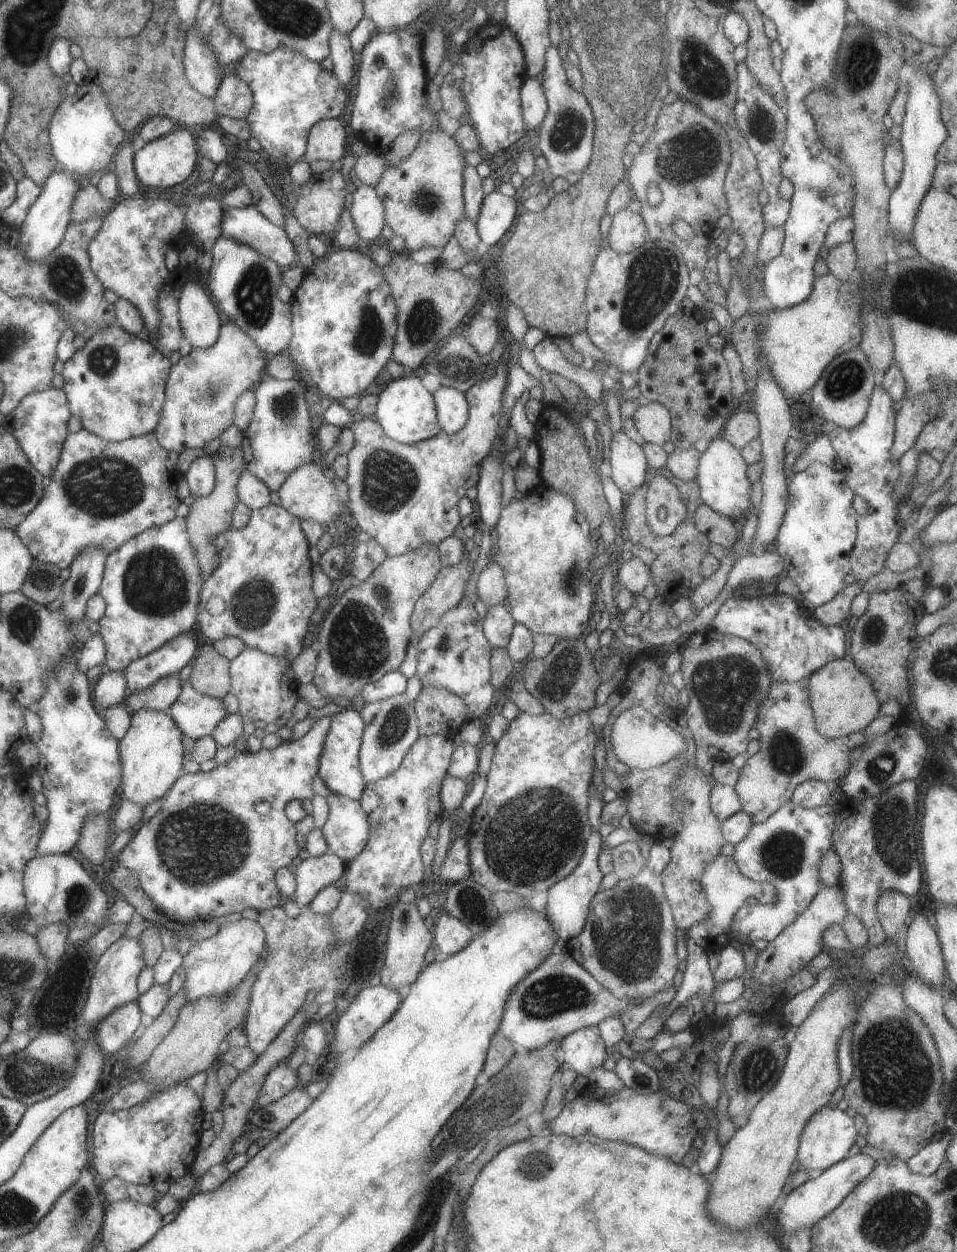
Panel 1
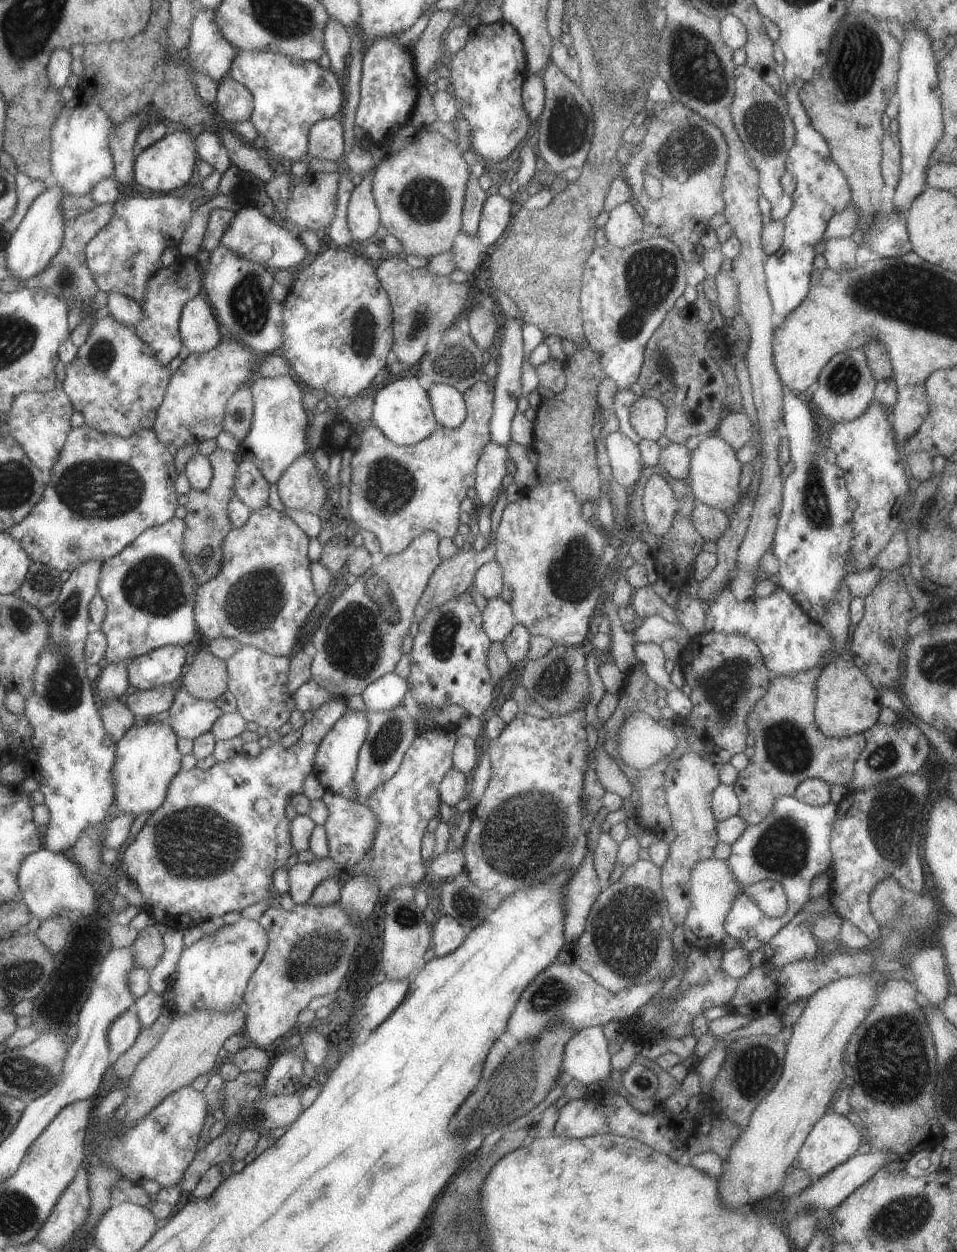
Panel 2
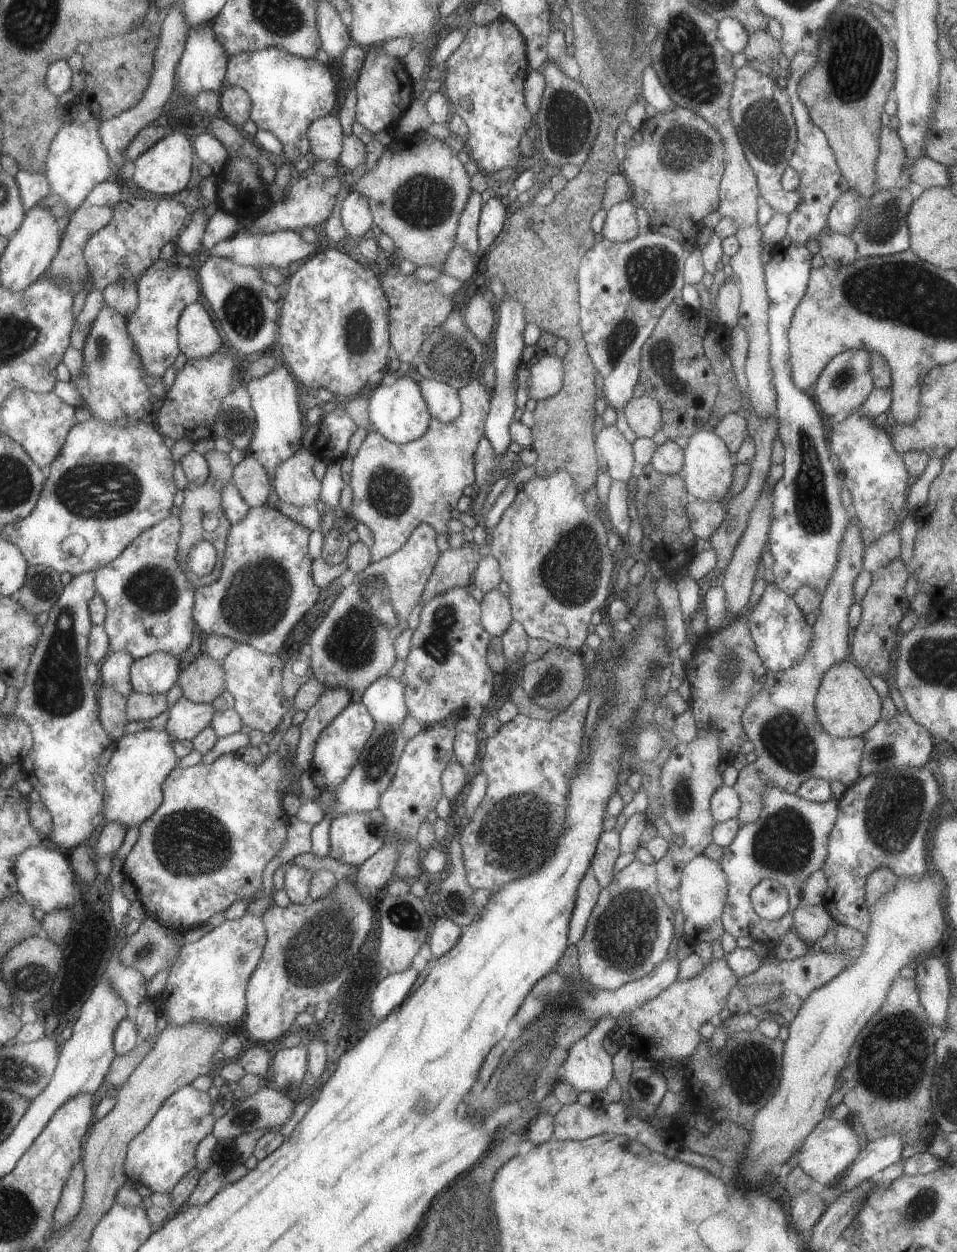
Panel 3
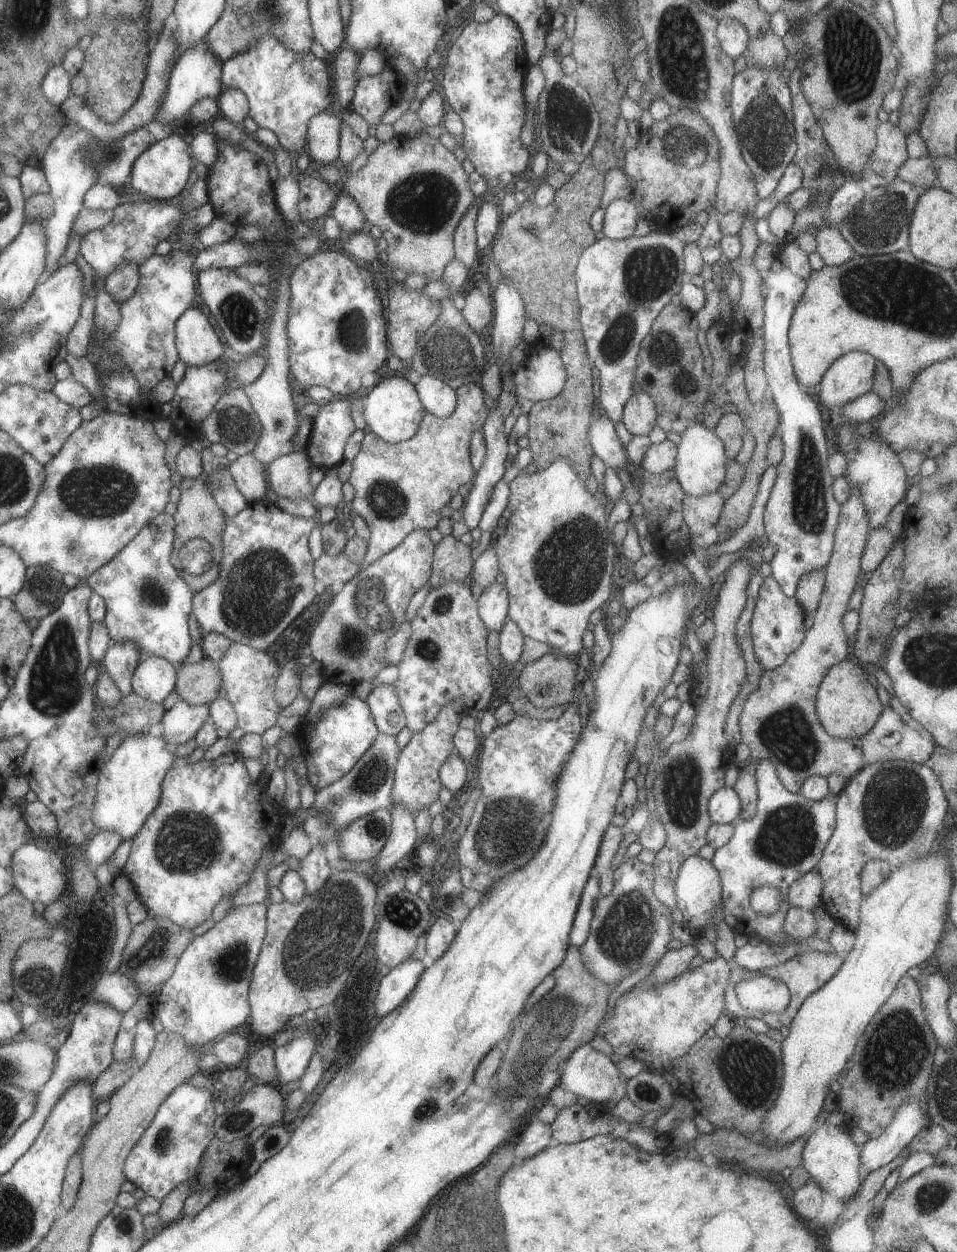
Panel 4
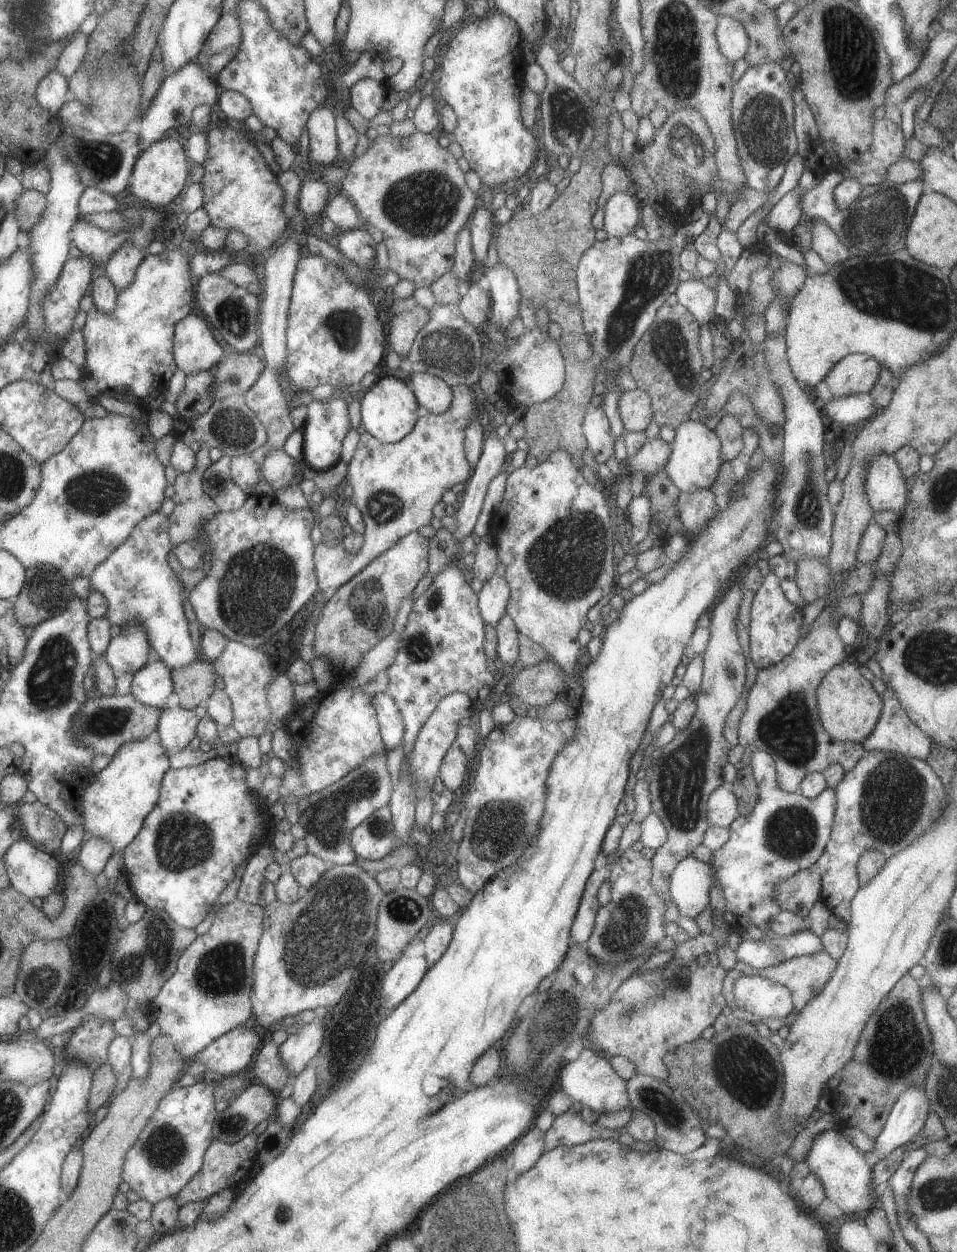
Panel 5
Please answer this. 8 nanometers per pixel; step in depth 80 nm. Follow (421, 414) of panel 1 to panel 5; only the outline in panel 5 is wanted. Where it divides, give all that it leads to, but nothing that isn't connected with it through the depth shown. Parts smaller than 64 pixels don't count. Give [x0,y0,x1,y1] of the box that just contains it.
[360,376,419,443]

